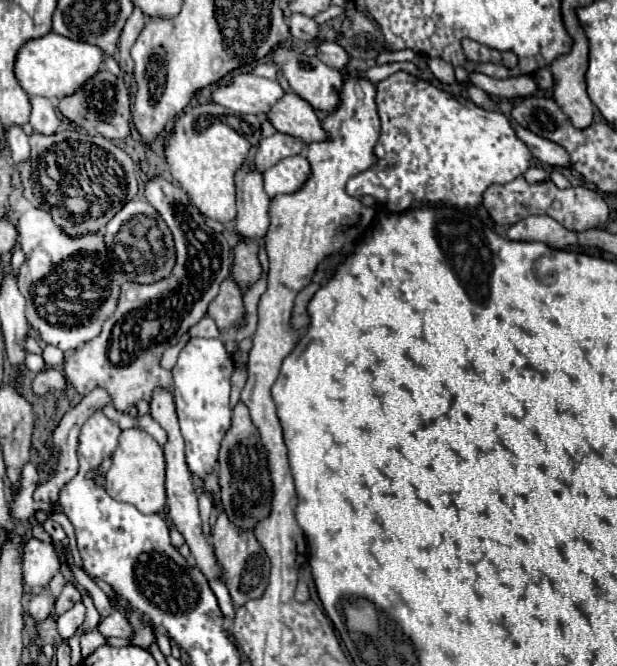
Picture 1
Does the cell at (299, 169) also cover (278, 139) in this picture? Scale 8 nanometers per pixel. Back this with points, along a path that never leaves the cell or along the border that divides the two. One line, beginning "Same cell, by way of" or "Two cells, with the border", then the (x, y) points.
Two cells, with the border (263, 175), (267, 169), (278, 164), (280, 160), (304, 154)

